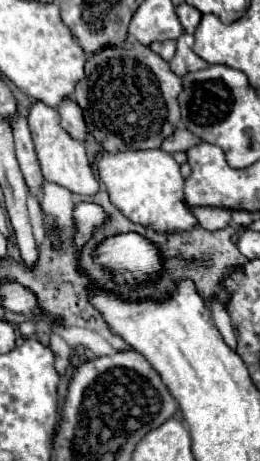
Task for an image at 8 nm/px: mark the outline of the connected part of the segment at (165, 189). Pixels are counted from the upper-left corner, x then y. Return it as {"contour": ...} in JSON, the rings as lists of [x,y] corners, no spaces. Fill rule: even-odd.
{"contour":[[[163,149],[105,155],[99,159],[99,177],[111,197],[111,203],[133,223],[149,227],[157,233],[183,233],[199,225],[183,195],[179,163]]]}

